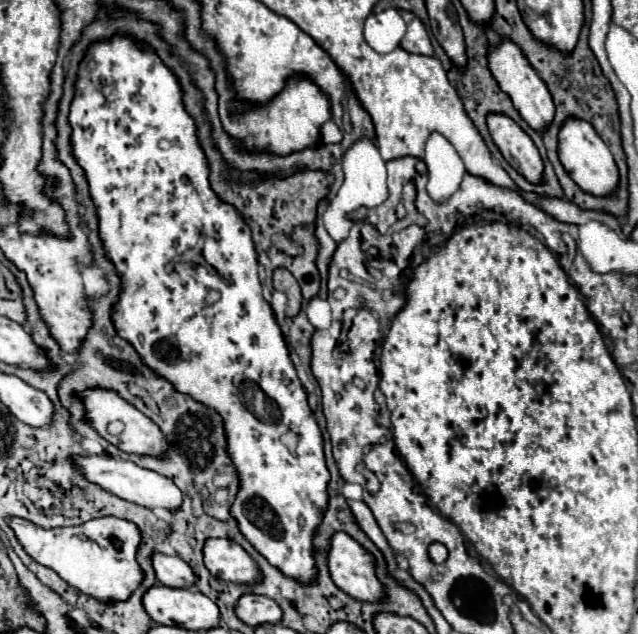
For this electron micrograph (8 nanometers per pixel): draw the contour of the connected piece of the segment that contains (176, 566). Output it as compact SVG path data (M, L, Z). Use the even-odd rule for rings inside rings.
M154 552L152 554L152 568L154 568L156 580L164 586L186 588L186 586L194 584L194 572L178 556L166 556L162 552Z

